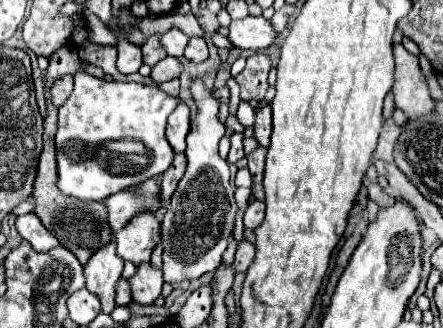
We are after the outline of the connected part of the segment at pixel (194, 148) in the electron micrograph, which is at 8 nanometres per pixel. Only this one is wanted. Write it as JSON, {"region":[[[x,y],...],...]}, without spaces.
{"region":[[[200,78],[190,82],[190,94],[198,106],[198,114],[192,120],[192,130],[186,138],[188,168],[178,188],[174,190],[174,198],[170,200],[170,206],[166,208],[160,222],[164,246],[162,274],[164,280],[170,284],[182,282],[184,278],[200,278],[202,274],[214,272],[220,266],[238,210],[234,200],[234,186],[230,184],[228,162],[218,154],[218,142],[226,132],[224,124],[218,118],[218,98],[212,90],[204,86]]]}

